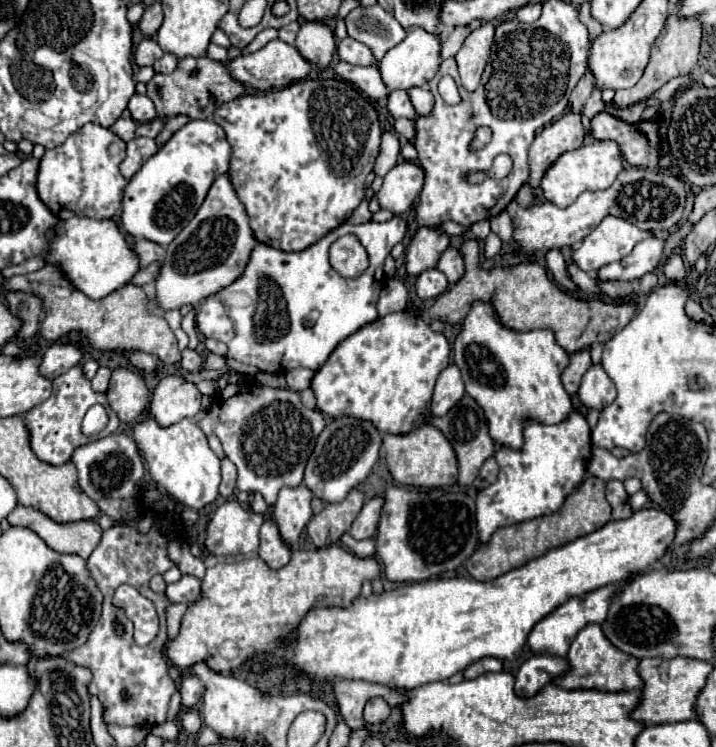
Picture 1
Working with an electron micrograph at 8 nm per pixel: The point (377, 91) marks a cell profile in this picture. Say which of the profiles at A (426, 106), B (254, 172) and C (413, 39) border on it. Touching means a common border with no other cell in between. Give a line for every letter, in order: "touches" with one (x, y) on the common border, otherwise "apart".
A: apart
B: touches (351, 85)
C: touches (382, 80)

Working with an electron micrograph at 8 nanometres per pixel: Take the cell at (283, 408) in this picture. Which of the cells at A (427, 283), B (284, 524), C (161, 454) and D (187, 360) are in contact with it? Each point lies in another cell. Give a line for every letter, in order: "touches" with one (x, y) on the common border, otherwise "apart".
A: apart
B: touches (282, 489)
C: touches (200, 428)
D: apart

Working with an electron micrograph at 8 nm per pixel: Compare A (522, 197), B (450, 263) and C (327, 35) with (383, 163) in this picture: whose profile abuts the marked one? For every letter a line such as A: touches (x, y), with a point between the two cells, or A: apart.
A: apart
B: apart
C: apart

